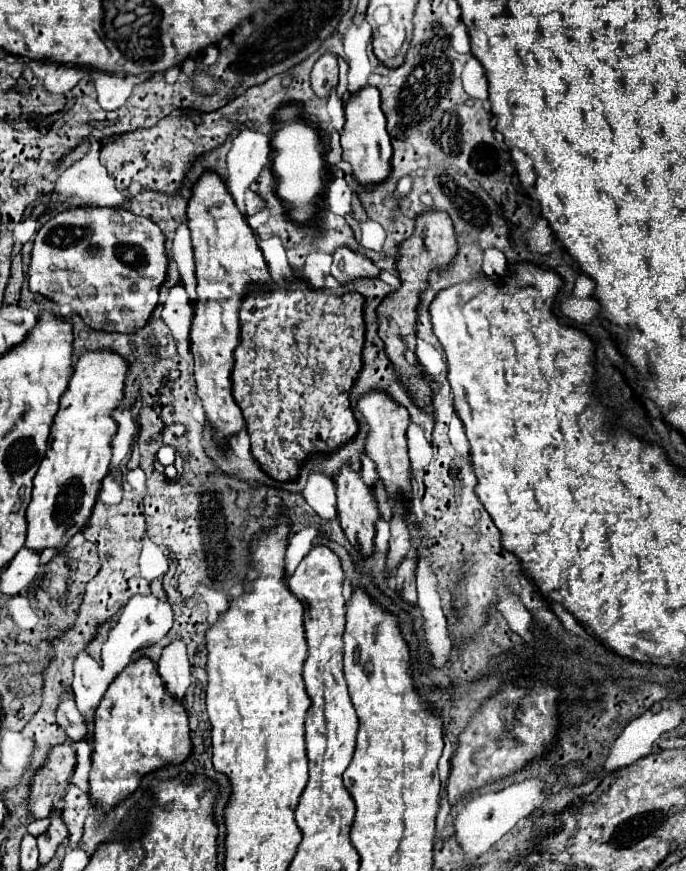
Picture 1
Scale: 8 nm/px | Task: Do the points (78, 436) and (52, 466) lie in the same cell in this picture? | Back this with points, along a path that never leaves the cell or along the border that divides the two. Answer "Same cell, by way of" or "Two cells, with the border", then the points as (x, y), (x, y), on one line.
Same cell, by way of (66, 468), (51, 477), (47, 471)

